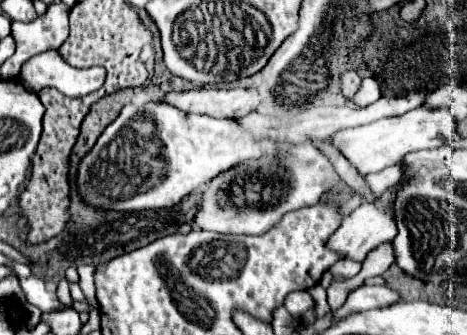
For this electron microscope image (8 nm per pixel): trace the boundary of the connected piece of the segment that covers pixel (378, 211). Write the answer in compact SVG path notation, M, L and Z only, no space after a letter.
M398 183L392 185L388 191L384 191L374 203L364 203L358 209L354 209L348 217L342 219L342 225L332 233L328 247L336 253L340 253L344 259L362 261L368 251L378 247L384 241L392 241L396 237L396 223L394 223L394 211L390 211L390 199L394 197L394 191L398 191Z

